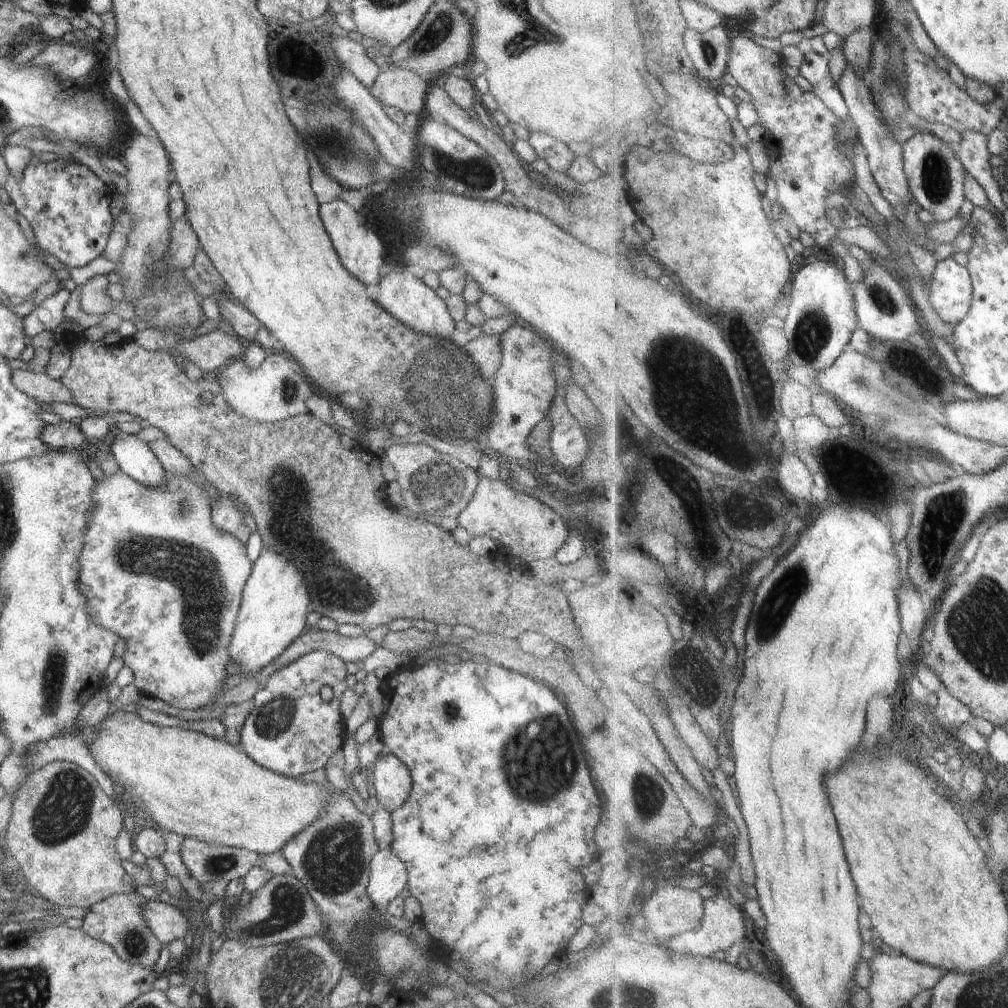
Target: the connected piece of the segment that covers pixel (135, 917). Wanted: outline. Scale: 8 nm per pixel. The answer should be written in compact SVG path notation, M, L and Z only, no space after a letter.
M136 891L112 894L86 912L86 916L82 918L81 930L87 936L112 946L116 955L124 962L153 968L161 956L163 943L152 934L152 930L144 922L144 916L140 914L140 908L144 908L146 901L146 898Z

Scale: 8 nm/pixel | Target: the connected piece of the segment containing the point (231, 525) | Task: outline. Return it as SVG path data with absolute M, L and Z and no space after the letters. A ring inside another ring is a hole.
M222 493L216 496L216 500L212 502L210 518L212 518L212 524L222 530L222 532L228 532L232 534L234 538L238 538L242 544L246 547L249 540L249 535L252 534L249 531L244 521L242 512L234 506L234 502L230 501L226 496L222 496Z

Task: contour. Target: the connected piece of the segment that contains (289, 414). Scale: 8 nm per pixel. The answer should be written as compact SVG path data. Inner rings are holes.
M282 353L269 355L258 368L247 366L244 356L226 364L226 369L216 380L220 384L222 398L228 402L228 408L236 412L236 416L258 423L276 423L309 413L306 400L312 395L312 388L300 366L294 359L282 356Z

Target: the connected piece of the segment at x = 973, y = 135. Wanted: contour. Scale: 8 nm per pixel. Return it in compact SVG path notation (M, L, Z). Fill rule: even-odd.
M964 132L960 145L957 146L958 156L964 164L969 174L972 174L988 194L990 201L997 205L1003 204L1000 181L994 176L994 164L992 164L992 152L988 148L988 140L984 134L980 132Z

